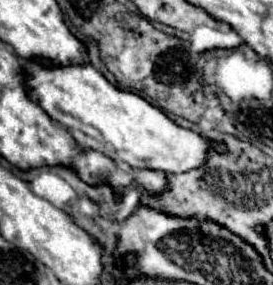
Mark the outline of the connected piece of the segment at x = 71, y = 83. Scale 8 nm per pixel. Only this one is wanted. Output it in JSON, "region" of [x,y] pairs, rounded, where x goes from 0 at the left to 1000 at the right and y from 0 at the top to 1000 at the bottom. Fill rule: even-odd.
{"region":[[[84,214],[99,249],[99,312],[165,396],[260,453],[275,491],[308,516],[370,516],[429,572],[465,572],[495,593],[575,593],[612,607],[678,607],[744,586],[766,523],[824,537],[832,516],[802,495],[766,495],[744,474],[656,446],[582,375],[487,319],[451,319],[407,298],[341,228],[165,235],[136,214]]]}

